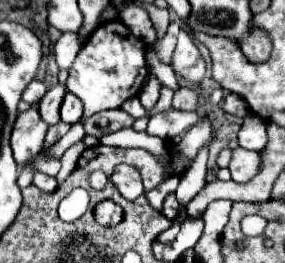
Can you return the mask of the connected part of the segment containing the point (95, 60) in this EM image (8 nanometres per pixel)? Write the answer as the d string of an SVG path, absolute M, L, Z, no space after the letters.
M120 20L108 21L98 26L94 36L90 36L88 42L82 46L82 50L78 52L78 56L76 56L76 60L74 60L74 64L72 64L72 68L68 72L70 76L68 76L68 82L66 82L66 88L82 100L84 114L70 128L70 132L66 136L62 136L56 142L56 146L50 148L46 158L60 160L62 154L72 144L76 144L78 140L84 138L84 134L86 134L84 132L84 120L88 120L92 114L96 114L100 110L120 108L124 100L128 100L128 98L132 98L132 96L136 96L140 92L140 88L144 84L144 78L148 76L144 50L146 50L146 44L142 40L138 40L136 36L132 36L128 32L128 28Z

